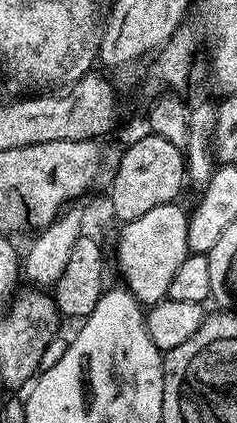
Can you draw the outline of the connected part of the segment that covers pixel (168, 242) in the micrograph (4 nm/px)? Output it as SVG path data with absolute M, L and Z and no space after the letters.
M171 203L152 207L152 211L147 211L145 215L140 215L140 219L125 222L121 226L122 234L118 237L118 269L122 272L122 277L126 280L125 288L143 306L149 307L158 304L159 301L167 300L172 279L176 279L176 271L180 268L180 263L190 253L188 247L188 223L190 222L187 210L181 209L181 204Z

